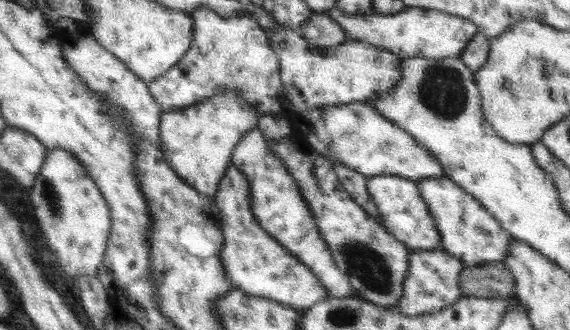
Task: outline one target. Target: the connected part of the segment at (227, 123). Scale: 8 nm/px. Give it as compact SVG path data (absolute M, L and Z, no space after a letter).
M231 93L210 96L200 104L192 104L177 111L161 114L159 131L164 160L172 170L186 180L196 191L215 200L220 180L231 165L232 151L244 137L244 133L256 128L260 112Z

